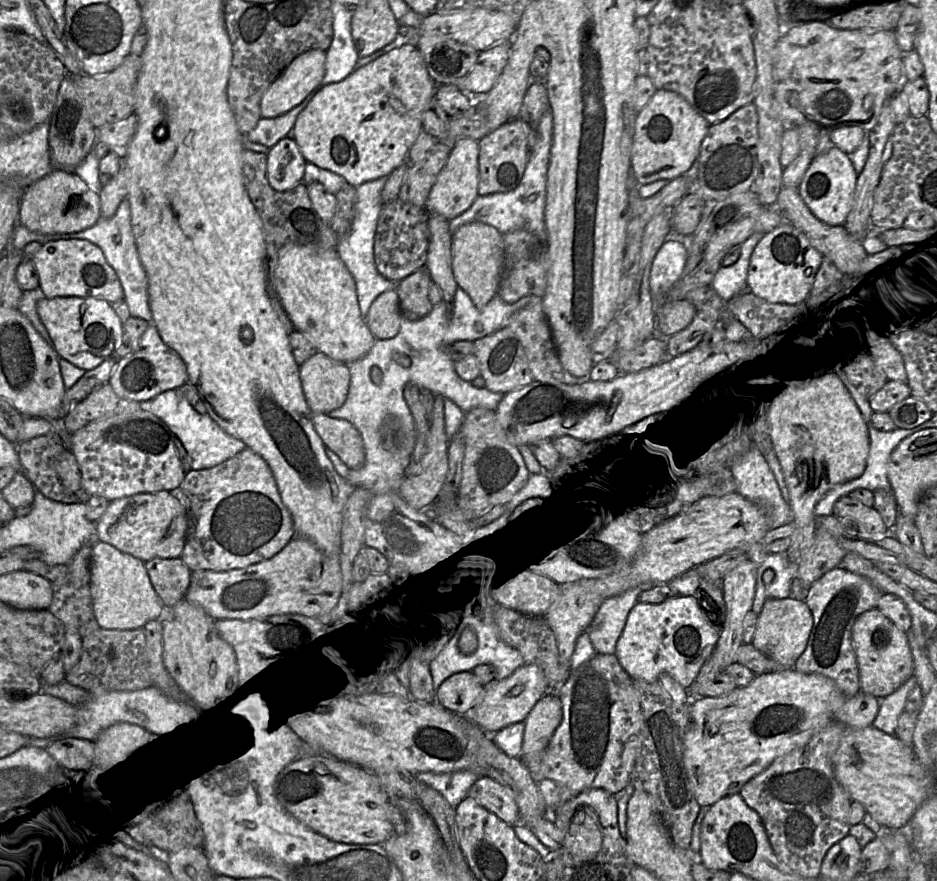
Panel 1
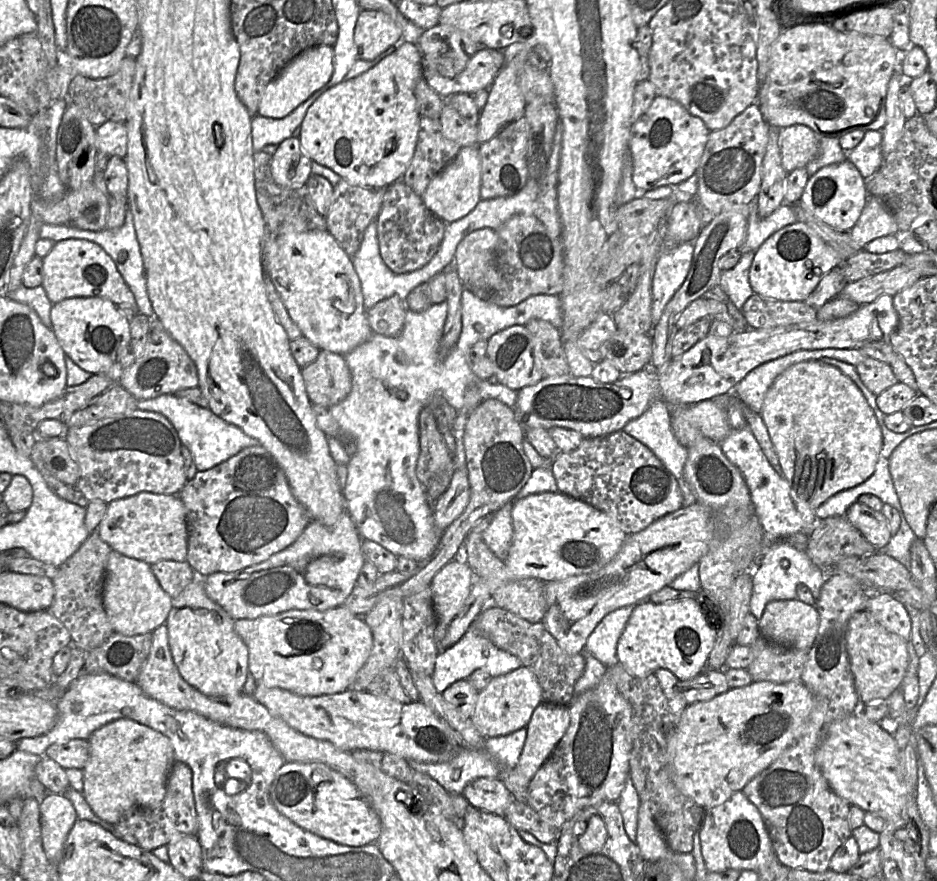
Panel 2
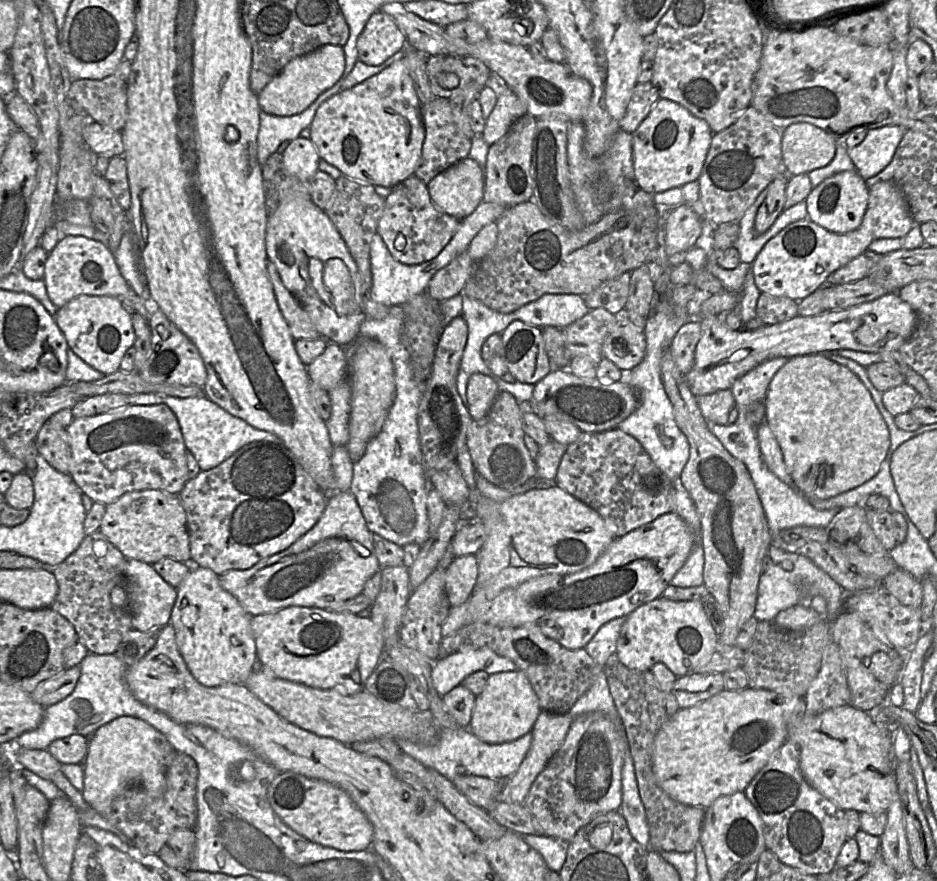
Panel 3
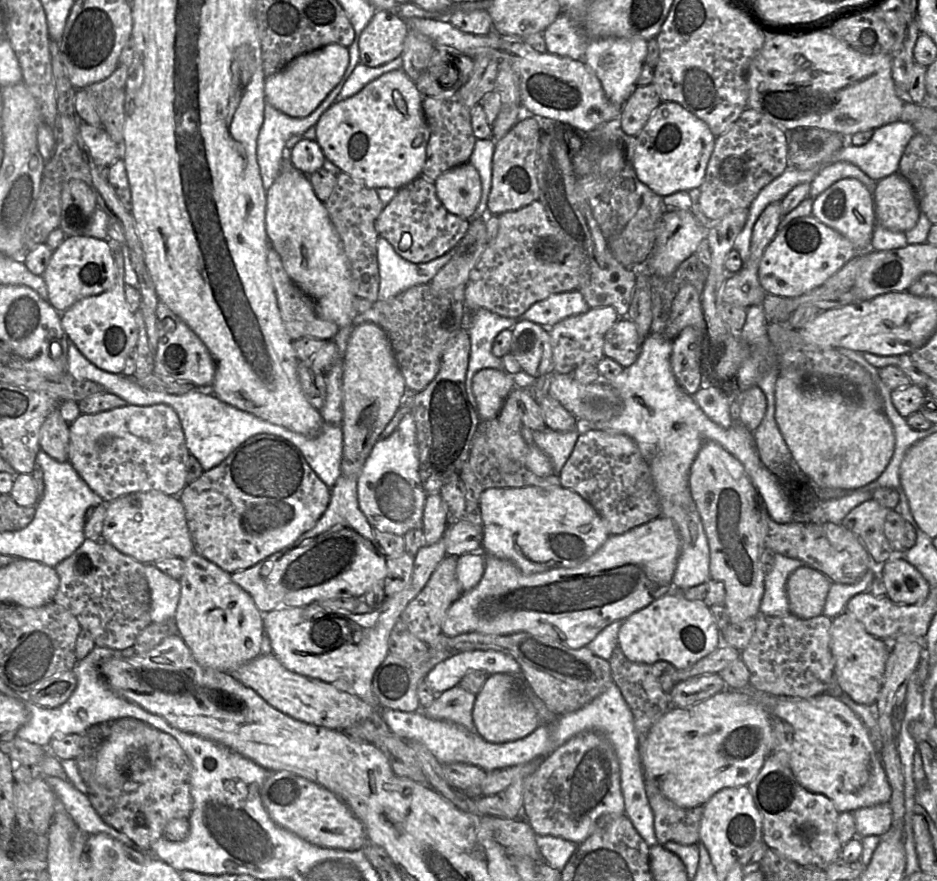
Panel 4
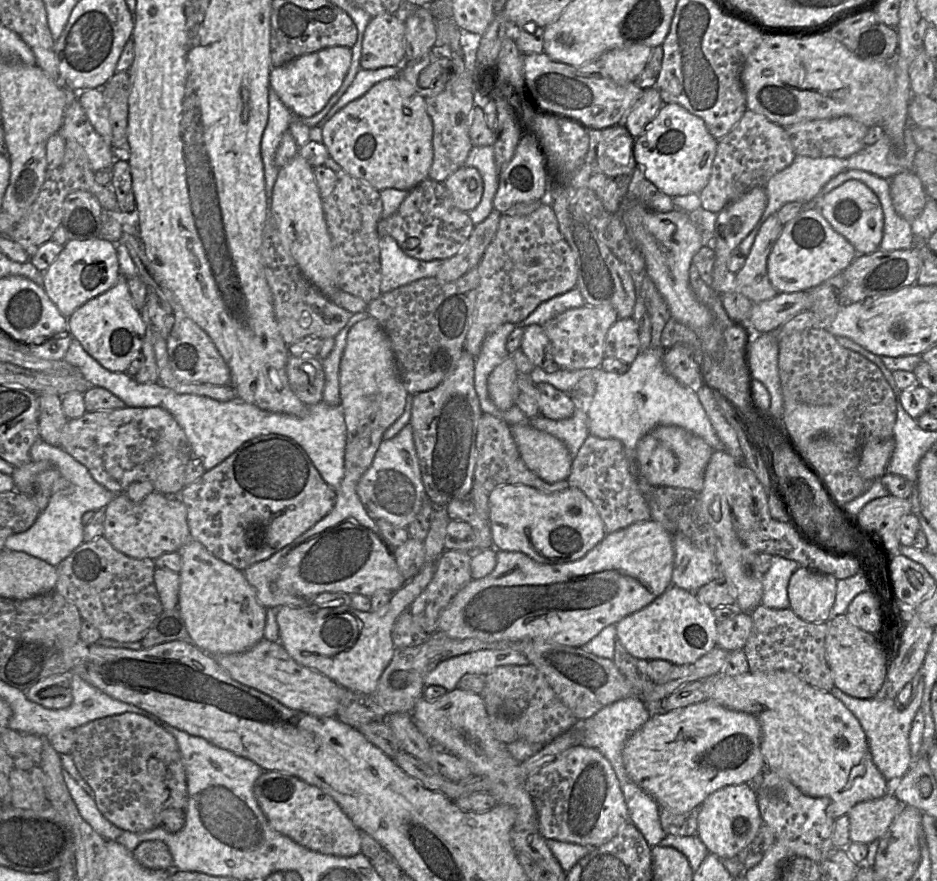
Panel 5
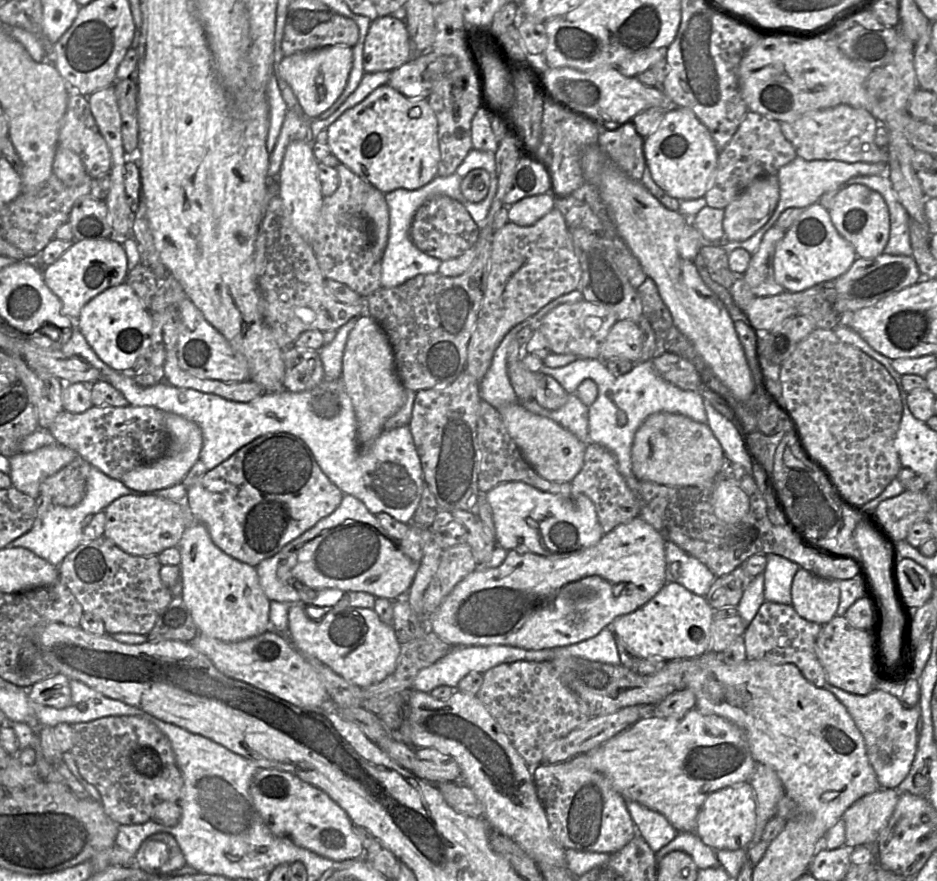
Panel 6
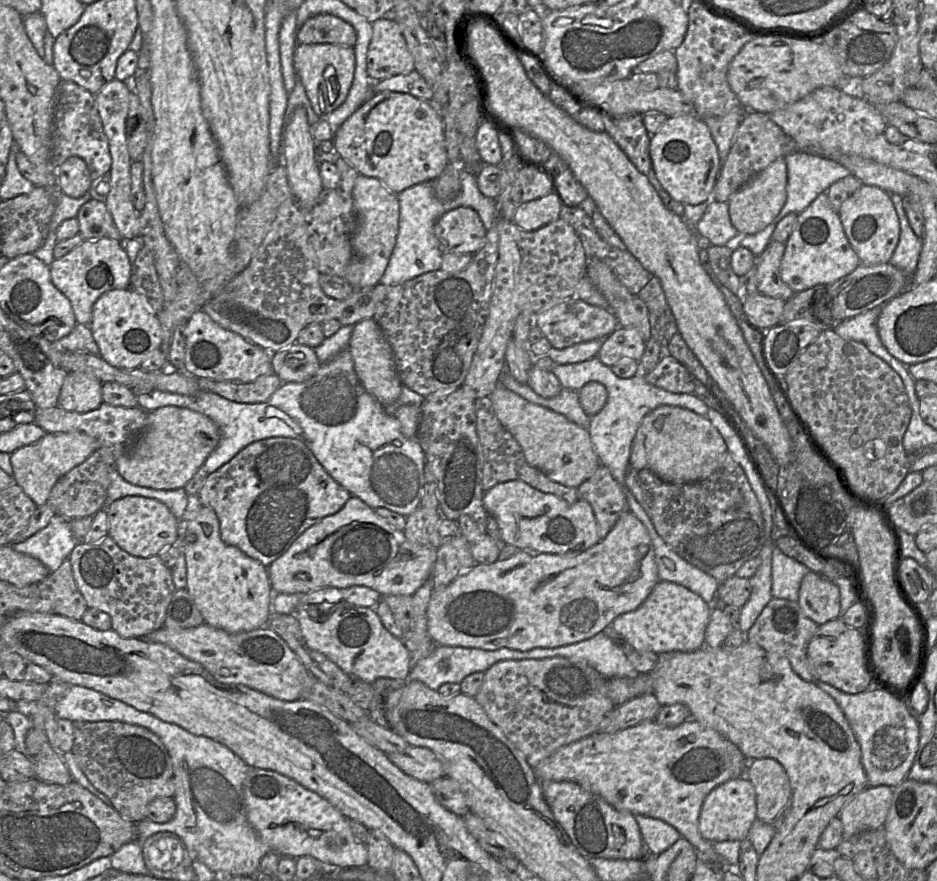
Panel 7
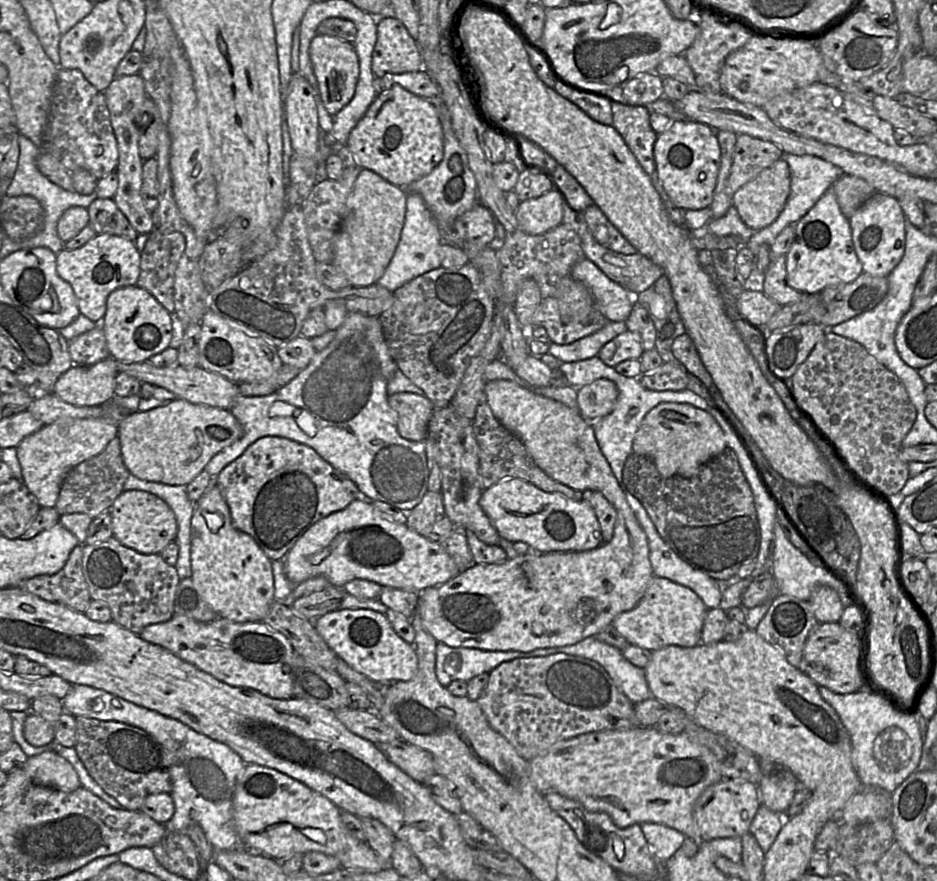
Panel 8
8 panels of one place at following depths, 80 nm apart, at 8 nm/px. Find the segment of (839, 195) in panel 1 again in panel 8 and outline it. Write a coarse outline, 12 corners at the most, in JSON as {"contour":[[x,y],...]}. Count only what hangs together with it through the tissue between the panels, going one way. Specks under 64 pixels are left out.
{"contour":[[876,192],[849,218],[863,272],[888,277],[905,251],[898,200]]}

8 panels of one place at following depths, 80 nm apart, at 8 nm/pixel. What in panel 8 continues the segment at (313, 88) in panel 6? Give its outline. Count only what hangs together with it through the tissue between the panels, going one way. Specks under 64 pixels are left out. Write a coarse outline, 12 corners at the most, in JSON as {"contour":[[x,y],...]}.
{"contour":[[317,35],[309,49],[319,94],[336,115],[353,98],[352,43]]}

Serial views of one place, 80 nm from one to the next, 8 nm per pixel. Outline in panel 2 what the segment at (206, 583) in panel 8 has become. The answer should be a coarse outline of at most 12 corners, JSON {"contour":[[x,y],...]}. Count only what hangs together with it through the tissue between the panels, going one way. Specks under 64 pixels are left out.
{"contour":[[204,577],[165,625],[181,677],[213,699],[242,693],[248,648]]}

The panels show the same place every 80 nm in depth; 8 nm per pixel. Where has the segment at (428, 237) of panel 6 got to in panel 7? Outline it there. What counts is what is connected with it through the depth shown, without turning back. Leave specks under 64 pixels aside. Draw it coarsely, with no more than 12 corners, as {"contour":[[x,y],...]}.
{"contour":[[460,206],[436,221],[442,253],[476,253],[487,229]]}

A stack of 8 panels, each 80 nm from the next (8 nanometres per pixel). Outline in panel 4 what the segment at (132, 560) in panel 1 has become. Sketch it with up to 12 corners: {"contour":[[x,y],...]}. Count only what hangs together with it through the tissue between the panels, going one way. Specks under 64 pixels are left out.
{"contour":[[145,564],[152,623],[173,618],[180,581]]}

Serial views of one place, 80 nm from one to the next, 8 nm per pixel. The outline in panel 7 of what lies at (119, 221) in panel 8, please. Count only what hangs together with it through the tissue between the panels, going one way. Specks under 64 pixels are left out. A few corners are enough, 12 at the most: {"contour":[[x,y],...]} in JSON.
{"contour":[[91,199],[76,218],[84,240],[124,239],[106,203]]}

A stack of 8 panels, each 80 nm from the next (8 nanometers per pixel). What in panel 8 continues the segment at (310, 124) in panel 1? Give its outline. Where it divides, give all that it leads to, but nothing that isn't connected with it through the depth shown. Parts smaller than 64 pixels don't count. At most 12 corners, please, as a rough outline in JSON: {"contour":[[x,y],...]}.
{"contour":[[397,84],[346,145],[401,188],[444,157],[436,107]]}

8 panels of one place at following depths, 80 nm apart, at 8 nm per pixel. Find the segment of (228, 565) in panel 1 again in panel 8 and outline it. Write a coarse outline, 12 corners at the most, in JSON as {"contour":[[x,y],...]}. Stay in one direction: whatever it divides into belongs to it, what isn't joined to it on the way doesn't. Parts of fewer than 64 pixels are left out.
{"contour":[[265,436],[214,477],[271,561],[363,495],[311,447]]}

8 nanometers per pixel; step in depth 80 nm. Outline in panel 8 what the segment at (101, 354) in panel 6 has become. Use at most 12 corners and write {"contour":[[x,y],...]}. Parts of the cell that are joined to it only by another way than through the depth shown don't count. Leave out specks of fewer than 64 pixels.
{"contour":[[147,290],[111,292],[110,357],[145,362],[170,345],[172,313]]}

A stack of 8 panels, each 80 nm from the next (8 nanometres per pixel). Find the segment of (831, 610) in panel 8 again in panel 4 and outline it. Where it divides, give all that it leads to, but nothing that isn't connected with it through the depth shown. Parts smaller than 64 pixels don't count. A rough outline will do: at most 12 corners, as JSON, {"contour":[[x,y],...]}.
{"contour":[[807,565],[786,583],[789,612],[823,615],[831,584]]}

